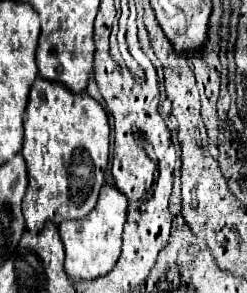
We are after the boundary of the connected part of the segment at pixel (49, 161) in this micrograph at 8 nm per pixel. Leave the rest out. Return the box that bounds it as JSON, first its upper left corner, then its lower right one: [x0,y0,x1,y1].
[23,78,109,230]

